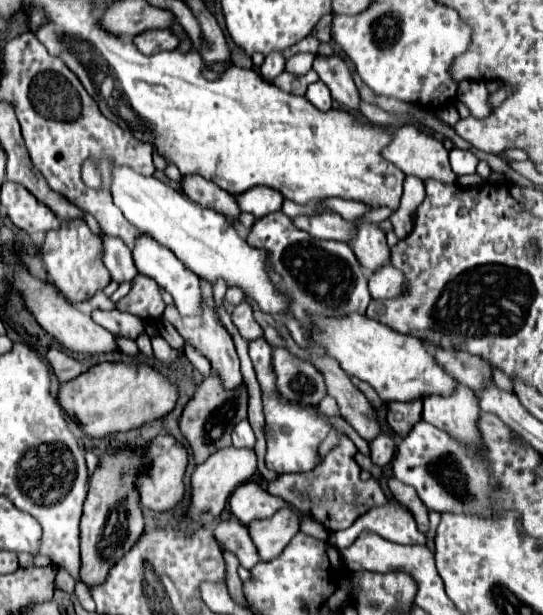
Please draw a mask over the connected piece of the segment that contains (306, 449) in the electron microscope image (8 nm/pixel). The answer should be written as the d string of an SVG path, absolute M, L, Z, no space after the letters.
M256 338L248 342L248 354L254 364L258 382L262 386L262 400L264 400L264 414L266 414L266 426L268 426L268 450L266 450L266 466L278 474L290 474L290 472L306 472L318 466L318 444L328 436L332 426L322 418L316 416L310 408L302 408L298 404L280 404L280 394L274 386L274 370L270 366L272 362L272 348L264 338Z

